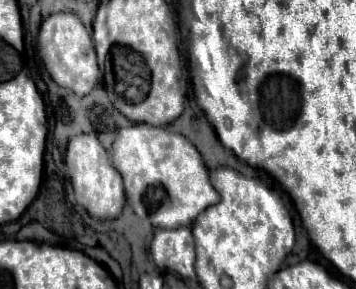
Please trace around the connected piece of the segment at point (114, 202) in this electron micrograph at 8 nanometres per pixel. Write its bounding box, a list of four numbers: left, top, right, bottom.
[64,134,124,220]

